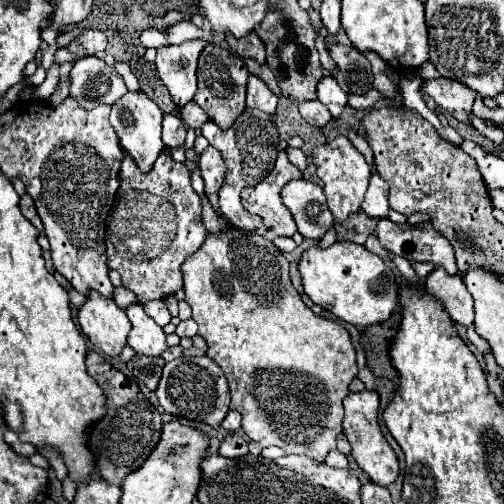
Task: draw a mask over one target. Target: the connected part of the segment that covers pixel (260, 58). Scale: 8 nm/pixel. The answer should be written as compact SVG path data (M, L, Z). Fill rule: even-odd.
M226 34L226 40L230 44L230 48L240 56L240 58L252 58L258 64L266 64L266 48L262 44L262 40L258 38L258 34L248 34L246 38L234 38L230 34Z

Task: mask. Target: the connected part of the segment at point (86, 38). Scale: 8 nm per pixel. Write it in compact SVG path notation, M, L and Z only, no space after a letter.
M86 30L80 36L76 36L66 48L76 56L76 60L98 54L106 48L106 34L102 30Z

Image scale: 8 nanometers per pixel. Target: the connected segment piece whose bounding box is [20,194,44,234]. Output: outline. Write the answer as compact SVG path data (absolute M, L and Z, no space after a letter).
M28 194L22 196L20 208L22 208L22 214L36 226L36 230L38 230L40 234L44 234L44 226L42 226L42 222L40 222L40 216L38 216L38 212L36 212L36 208L34 208L34 202L32 202L32 198L30 198Z

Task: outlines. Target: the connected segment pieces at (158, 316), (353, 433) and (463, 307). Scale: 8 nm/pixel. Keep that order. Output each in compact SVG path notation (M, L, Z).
M154 300L154 302L146 302L146 306L142 306L148 314L150 314L150 318L156 322L156 324L160 324L160 326L166 326L168 322L170 322L170 312L168 312L168 308L166 308L166 304L164 304L164 300Z
M364 390L358 394L350 394L344 398L344 436L348 438L352 446L352 456L356 464L372 478L378 486L388 486L398 478L398 458L386 438L382 436L380 424L378 424L378 408L380 408L380 396L374 390Z
M436 268L426 276L424 288L430 296L446 306L454 322L462 326L470 326L474 322L474 304L458 274L450 276L448 272L444 272L444 268Z

